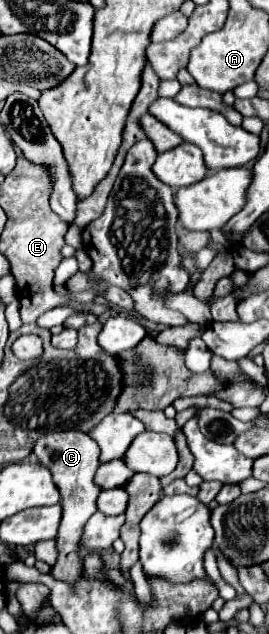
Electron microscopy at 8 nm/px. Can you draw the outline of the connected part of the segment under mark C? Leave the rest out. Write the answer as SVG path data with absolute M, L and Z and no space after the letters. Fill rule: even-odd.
M61 430L39 438L33 452L37 460L53 472L55 486L59 488L63 498L61 500L63 518L57 534L59 558L57 564L53 566L53 578L71 584L77 582L81 576L81 562L77 552L79 552L79 538L83 534L83 526L97 512L97 496L101 492L99 486L95 486L95 470L99 468L99 446L89 434L81 430Z

